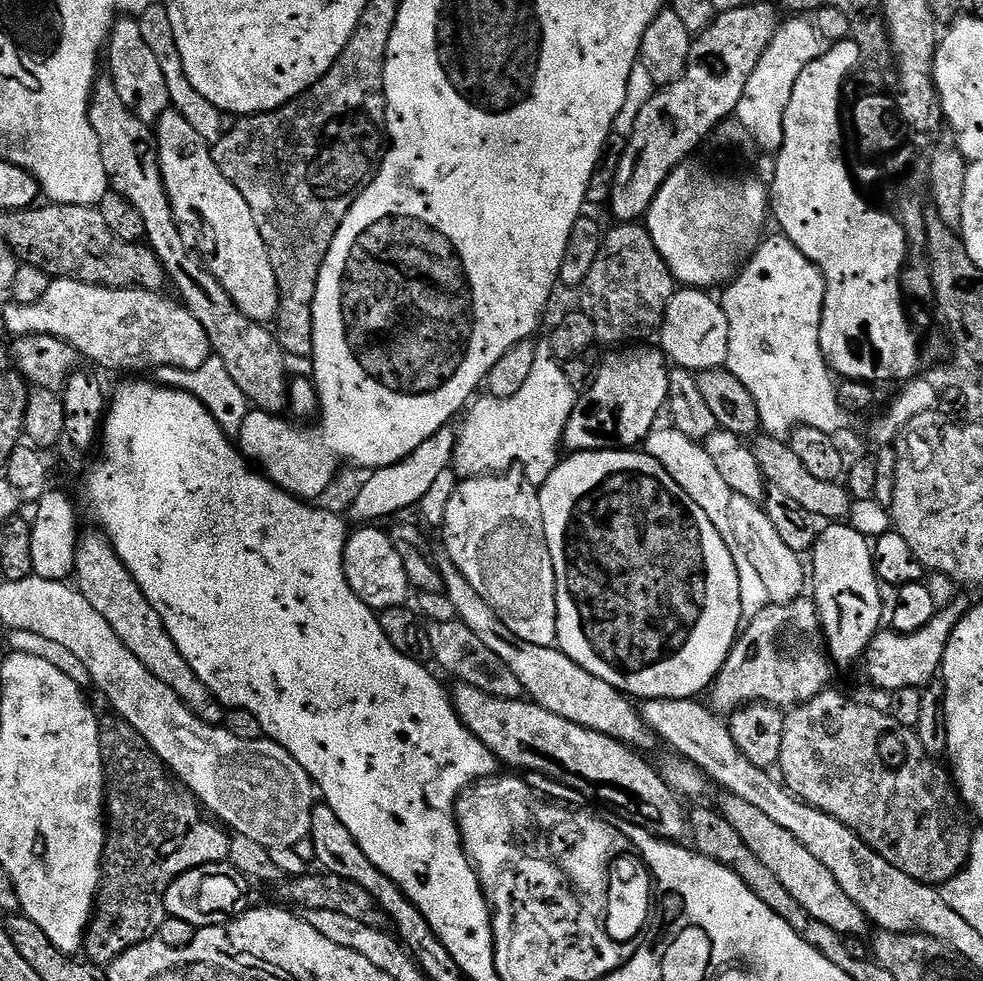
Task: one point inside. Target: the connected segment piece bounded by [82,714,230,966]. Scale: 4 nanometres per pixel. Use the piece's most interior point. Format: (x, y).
(155, 832)

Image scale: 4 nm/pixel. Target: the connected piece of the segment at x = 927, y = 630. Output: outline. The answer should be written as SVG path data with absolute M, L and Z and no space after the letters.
M955 602L948 608L939 609L932 621L917 632L904 633L895 630L877 632L862 657L862 665L864 664L865 670L868 671L873 686L885 688L885 693L891 694L903 688L923 689L933 683L944 663L946 646L952 631L955 630L957 622L964 617L966 608L960 604Z

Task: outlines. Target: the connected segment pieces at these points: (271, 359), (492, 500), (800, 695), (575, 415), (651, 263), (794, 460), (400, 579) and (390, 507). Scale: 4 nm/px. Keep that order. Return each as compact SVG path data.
M100 74L97 75L96 83L92 85L92 97L88 100L88 117L90 118L90 126L94 126L94 134L98 134L98 146L102 150L102 162L106 166L106 174L108 175L108 182L111 191L122 194L122 198L126 198L126 202L130 202L134 206L134 210L138 210L138 214L142 214L142 222L146 222L146 244L151 248L153 254L158 257L162 262L164 271L170 284L180 291L179 299L182 301L185 308L188 309L190 314L194 314L194 318L198 318L198 322L202 322L202 330L206 330L206 338L212 343L212 351L215 359L221 360L226 366L226 371L230 373L230 378L234 378L234 382L242 390L242 394L246 394L249 405L253 409L268 412L272 416L281 415L287 409L288 406L288 382L290 379L290 372L284 369L284 363L286 363L286 357L284 351L280 348L280 343L275 338L275 335L265 325L254 322L250 318L246 318L246 314L242 314L242 310L238 310L238 306L234 306L234 302L230 298L230 294L226 294L226 290L218 282L218 278L214 278L214 274L210 274L208 269L205 268L203 259L195 251L192 252L188 249L188 244L184 241L185 233L182 231L180 224L176 221L176 215L172 213L172 207L170 206L170 198L166 194L166 186L164 185L164 179L160 173L160 157L156 151L156 138L153 129L140 121L126 106L126 102L122 102L122 98L118 94L118 86L114 86L111 75Z
M520 470L461 479L446 504L442 532L443 551L452 559L454 566L462 570L466 582L470 582L477 594L492 607L494 614L498 614L509 633L517 640L525 640L534 646L553 647L558 634L556 579L554 562L546 542L542 496L537 485L530 483Z
M801 598L789 604L774 604L770 602L766 606L766 610L762 610L762 614L758 614L758 618L747 621L746 627L741 631L736 641L736 645L730 650L726 662L720 667L720 672L715 680L712 681L710 691L707 693L707 696L709 696L706 700L711 710L717 714L731 714L745 704L775 704L781 710L791 710L798 704L805 704L810 698L814 698L819 692L823 692L825 688L829 687L833 683L832 671L834 671L834 665L826 651L824 632L820 629L820 615L816 612L815 603L808 598Z
M628 346L623 350L612 350L608 357L604 360L604 365L596 372L596 381L589 386L585 392L581 391L579 393L574 410L570 414L570 418L566 422L564 427L564 434L562 437L562 444L564 444L569 449L569 453L575 454L578 452L602 452L605 450L632 450L637 446L643 445L647 441L648 435L657 427L660 412L665 411L668 402L668 374L670 371L670 361L667 356L664 355L663 351L659 347L653 346L653 348L644 348L648 346Z
M620 222L615 226L603 233L598 258L594 258L590 274L578 289L578 308L594 322L594 334L601 345L628 346L659 333L664 311L678 284L643 223Z
M760 434L751 441L750 447L768 484L778 486L787 497L798 502L799 506L821 521L844 522L849 519L854 501L849 496L847 487L835 480L814 478L814 474L810 474L806 466L802 466L798 454L794 454L791 443L785 442L779 436Z
M360 526L351 533L344 547L344 573L346 582L350 582L350 590L358 594L366 606L373 610L399 608L410 593L410 585L406 578L406 566L402 566L402 557L394 550L394 542L387 531L380 526Z
M442 427L404 460L385 468L375 469L369 475L372 477L357 490L356 497L352 500L352 516L360 520L356 522L380 522L383 516L392 516L403 508L415 509L420 500L429 493L430 486L437 480L438 474L450 467L457 435L455 427Z

